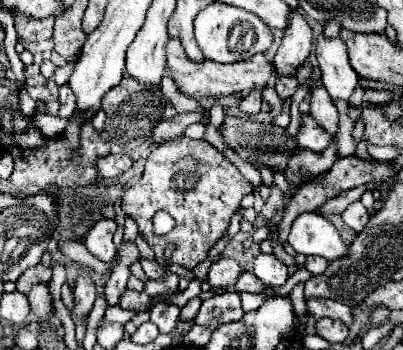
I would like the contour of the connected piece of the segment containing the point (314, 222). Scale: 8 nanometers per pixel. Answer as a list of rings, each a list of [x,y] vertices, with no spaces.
[[[304,213],[292,223],[288,243],[296,253],[320,255],[328,263],[348,255],[348,245],[340,239],[336,227],[318,213]]]

